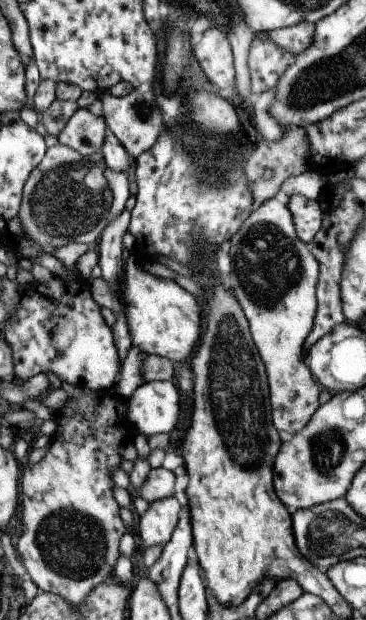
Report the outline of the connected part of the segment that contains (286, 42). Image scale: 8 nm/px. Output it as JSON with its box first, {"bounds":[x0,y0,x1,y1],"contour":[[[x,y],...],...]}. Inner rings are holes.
{"bounds":[266,22,314,56],"contour":[[[300,22],[288,28],[266,32],[266,34],[268,34],[269,40],[274,42],[276,46],[280,46],[282,50],[286,50],[286,52],[296,56],[296,54],[304,52],[310,46],[313,31],[314,24]]]}

